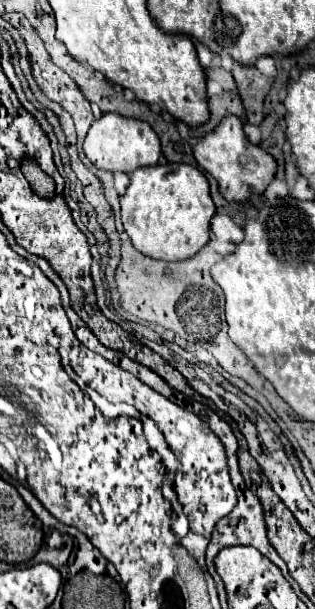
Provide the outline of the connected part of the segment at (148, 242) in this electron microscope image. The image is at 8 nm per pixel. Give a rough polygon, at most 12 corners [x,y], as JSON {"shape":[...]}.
{"shape":[[188,164],[138,168],[120,196],[142,254],[166,262],[208,242],[216,212]]}

